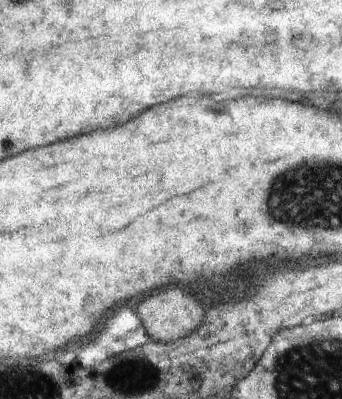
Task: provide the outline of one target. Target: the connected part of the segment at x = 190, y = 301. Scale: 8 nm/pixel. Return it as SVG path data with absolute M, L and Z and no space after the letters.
M173 284L166 290L161 290L159 294L152 294L145 297L138 304L136 312L141 317L143 324L146 326L147 332L160 343L176 343L178 340L189 336L203 320L203 310L199 306L199 302L185 292L188 285Z

